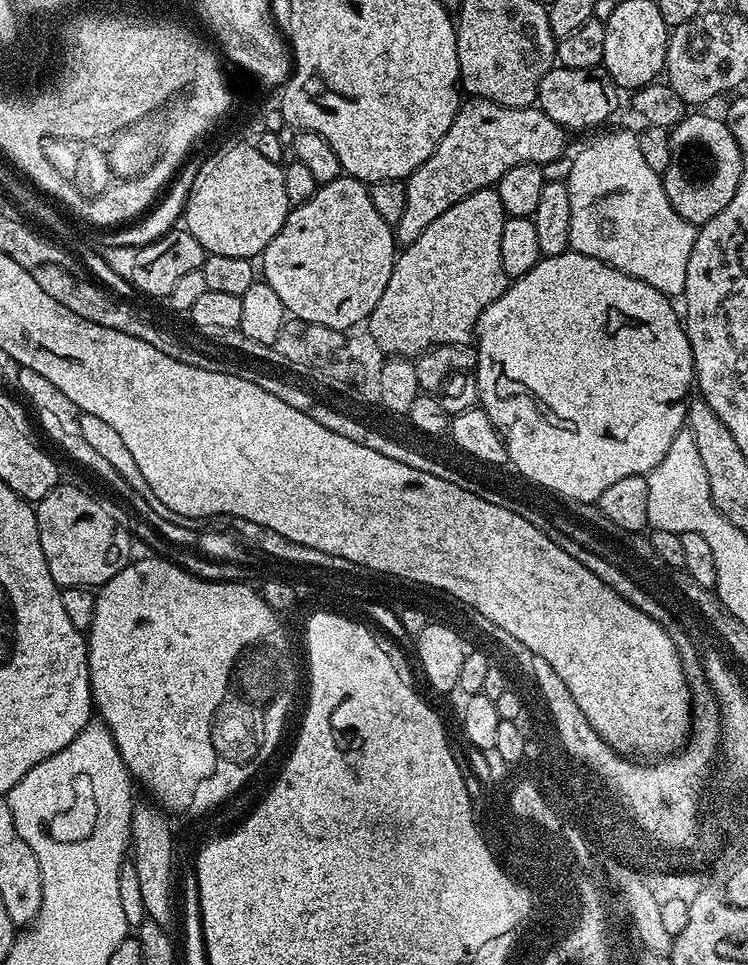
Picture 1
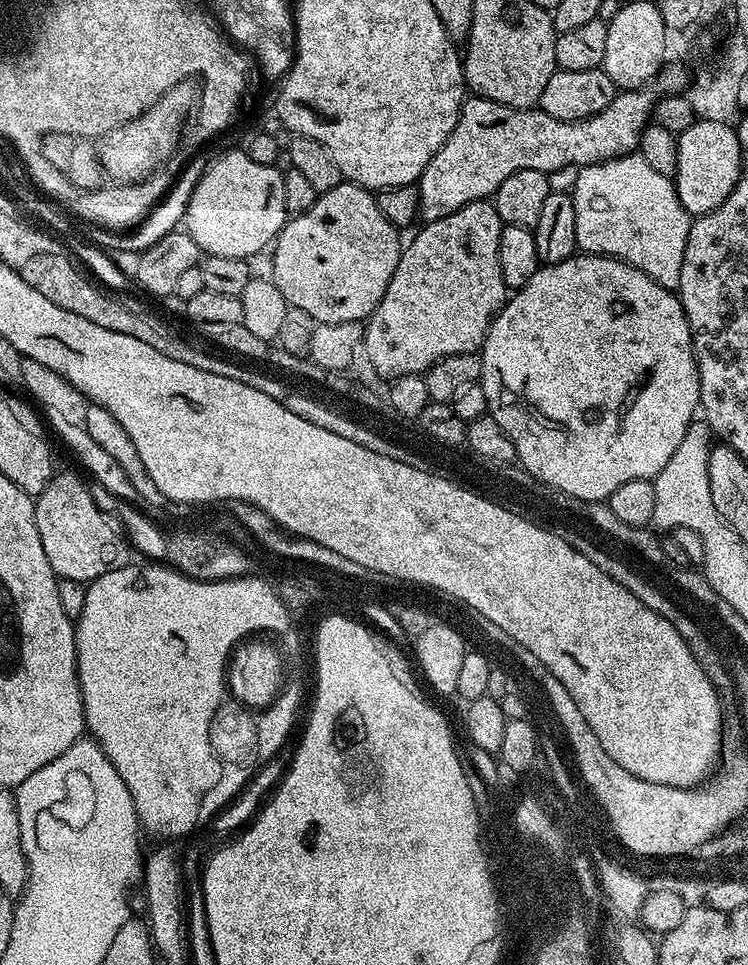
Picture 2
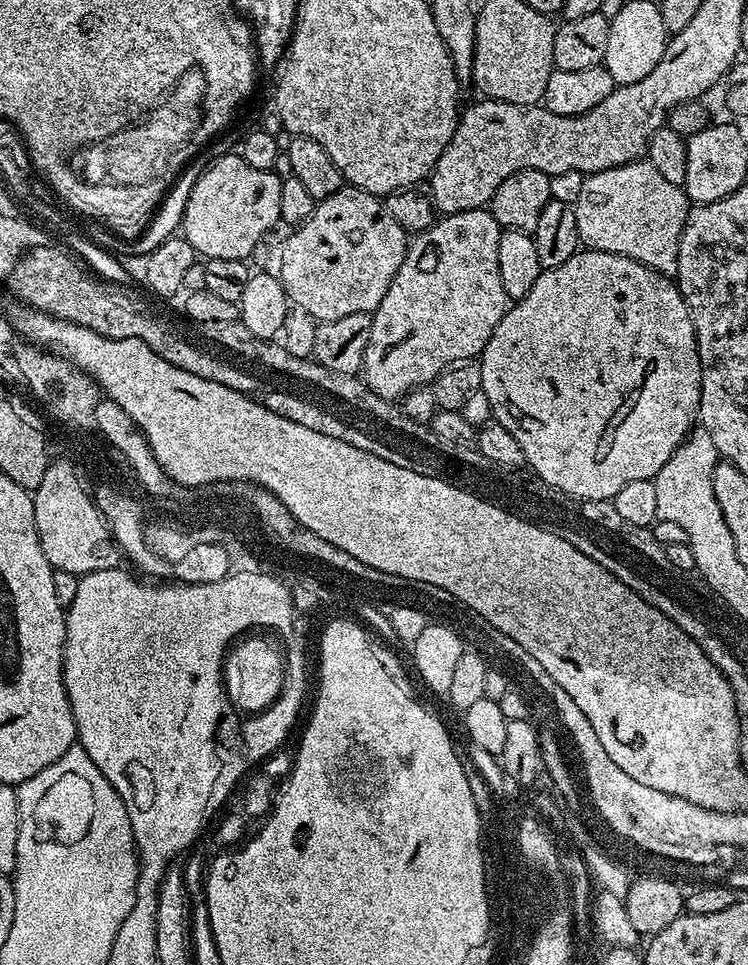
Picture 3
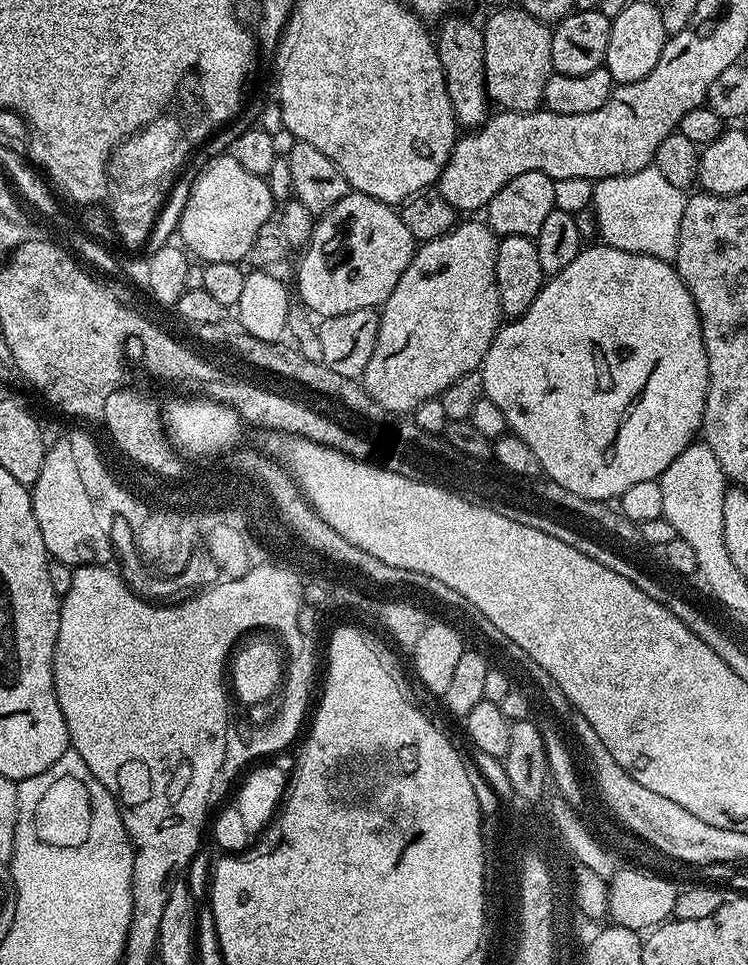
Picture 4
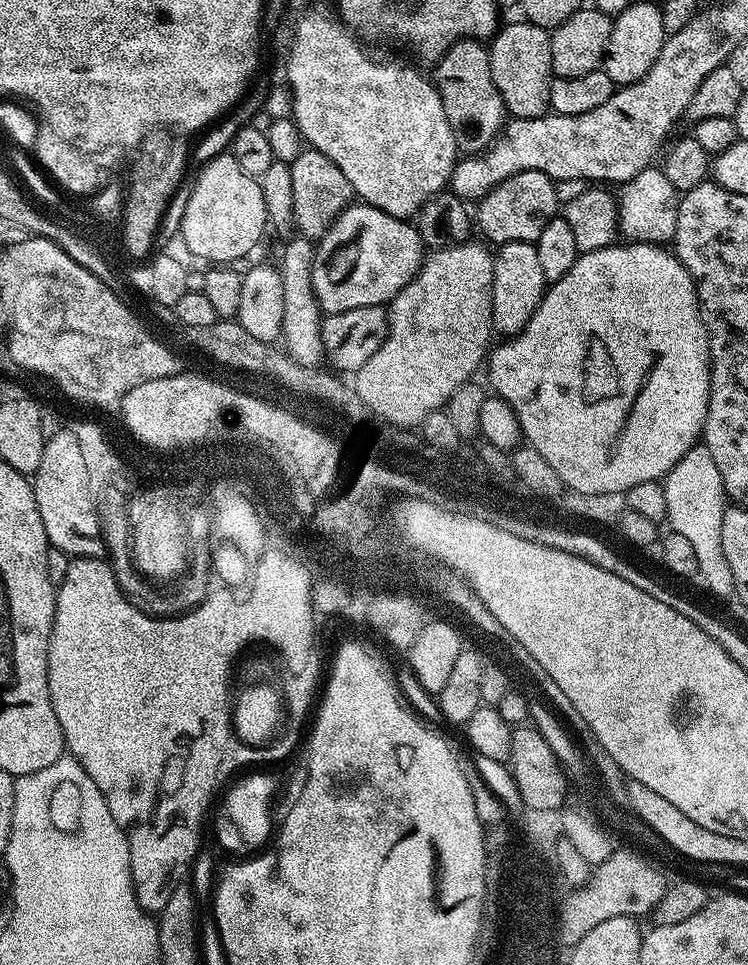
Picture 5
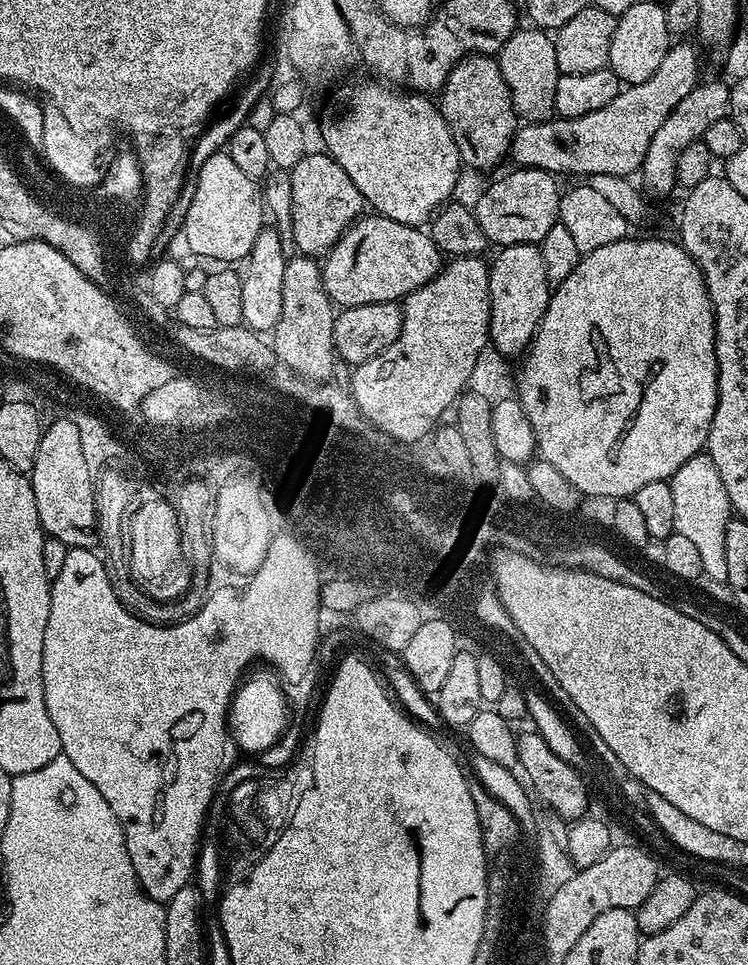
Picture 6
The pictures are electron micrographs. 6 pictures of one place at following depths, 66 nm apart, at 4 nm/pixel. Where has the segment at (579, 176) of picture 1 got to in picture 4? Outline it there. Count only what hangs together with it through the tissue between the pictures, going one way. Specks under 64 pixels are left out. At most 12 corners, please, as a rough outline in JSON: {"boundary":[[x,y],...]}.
{"boundary":[[653,166],[595,181],[608,247],[672,262],[685,189]]}

